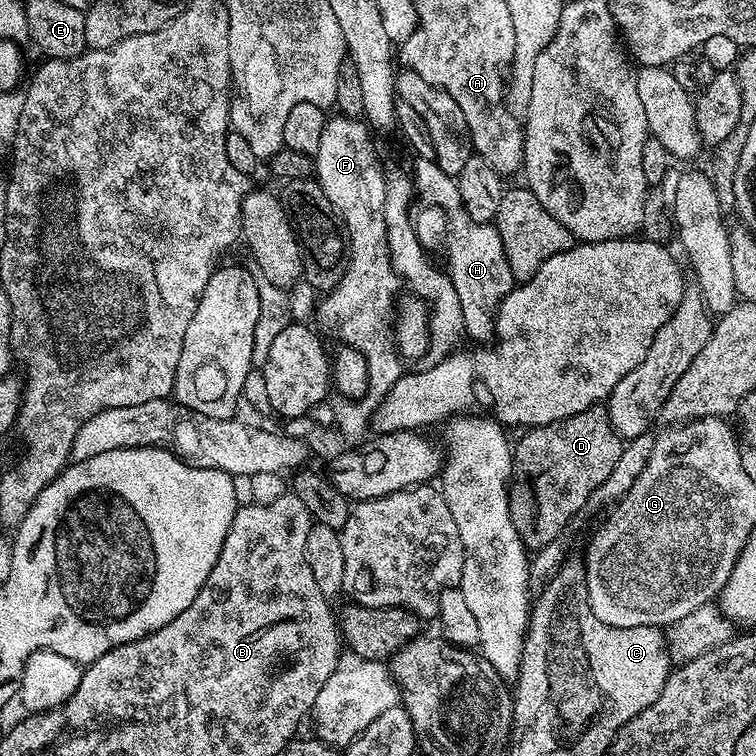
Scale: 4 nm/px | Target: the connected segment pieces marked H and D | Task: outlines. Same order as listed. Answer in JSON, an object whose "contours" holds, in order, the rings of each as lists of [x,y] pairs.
{"contours":[[[[419,158],[412,169],[413,185],[417,191],[429,192],[431,203],[441,207],[448,219],[446,249],[449,276],[462,305],[465,335],[471,339],[491,339],[495,335],[495,317],[501,302],[515,288],[516,281],[505,256],[501,236],[495,225],[474,222],[464,209],[459,183],[446,174],[433,160]]],[[[593,406],[553,424],[541,424],[527,429],[528,432],[514,444],[514,475],[510,481],[508,505],[514,526],[524,541],[524,547],[537,550],[547,544],[559,541],[564,527],[583,510],[588,508],[592,495],[610,476],[619,456],[623,454],[625,441],[612,428],[608,409]]]]}

